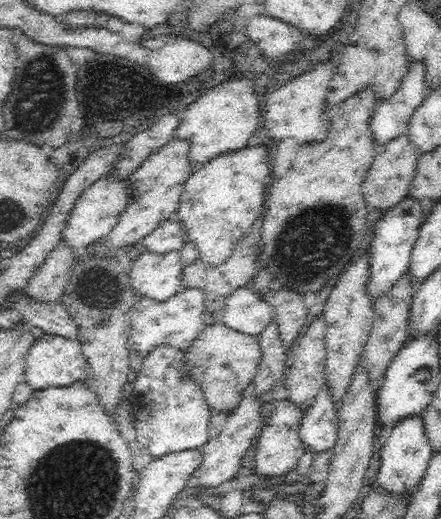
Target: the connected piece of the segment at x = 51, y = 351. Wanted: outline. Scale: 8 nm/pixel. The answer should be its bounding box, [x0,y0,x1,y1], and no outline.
[24,334,93,389]

